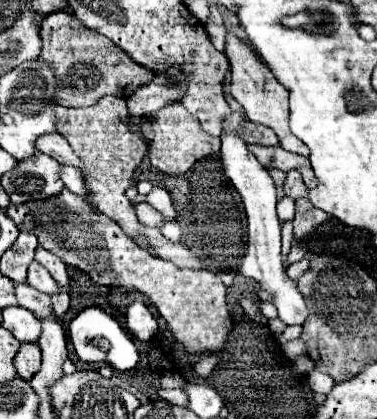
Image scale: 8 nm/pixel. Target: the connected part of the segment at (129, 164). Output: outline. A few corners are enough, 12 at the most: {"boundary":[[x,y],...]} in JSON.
{"boundary":[[124,97],[58,107],[98,211],[148,253],[124,191],[148,151]]}

